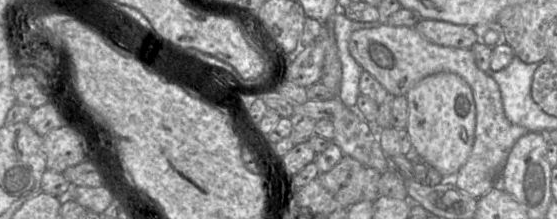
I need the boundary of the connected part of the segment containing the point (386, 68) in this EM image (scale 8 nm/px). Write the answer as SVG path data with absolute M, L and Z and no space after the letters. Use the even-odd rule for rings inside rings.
M386 23L354 31L348 48L362 69L370 73L393 96L406 96L419 81L440 72L454 73L463 78L472 90L476 107L475 139L469 158L452 179L459 189L476 199L496 185L514 144L529 131L507 119L498 84L477 67L470 48L437 45L422 37L414 27L394 27Z

